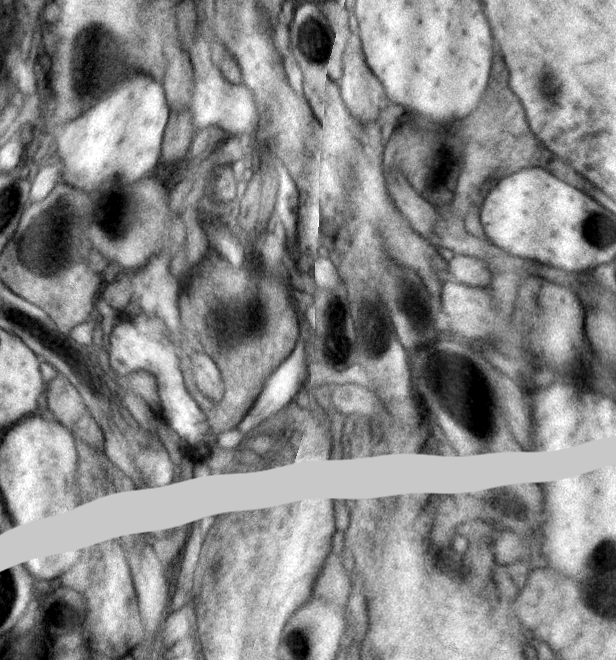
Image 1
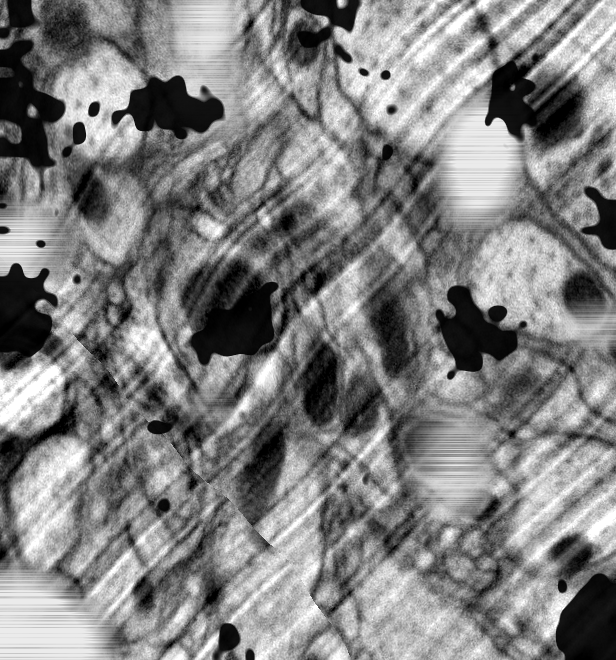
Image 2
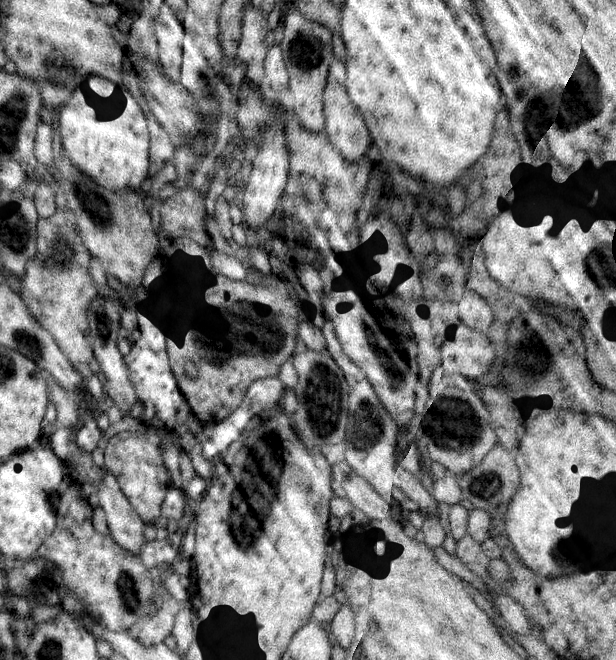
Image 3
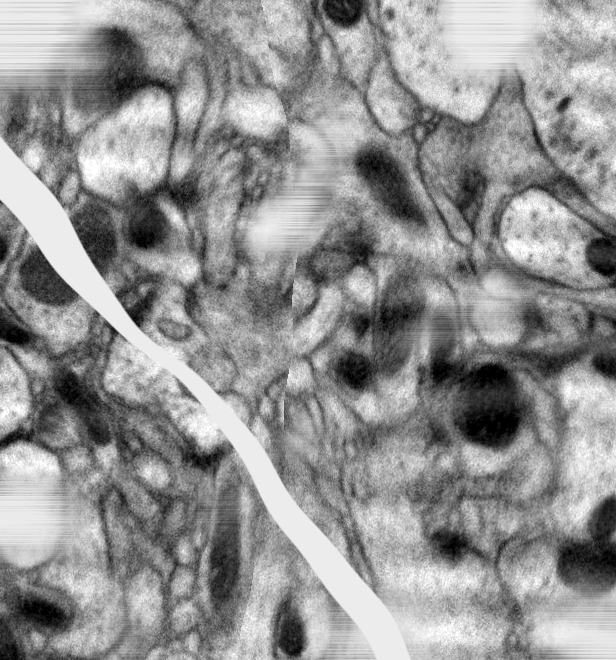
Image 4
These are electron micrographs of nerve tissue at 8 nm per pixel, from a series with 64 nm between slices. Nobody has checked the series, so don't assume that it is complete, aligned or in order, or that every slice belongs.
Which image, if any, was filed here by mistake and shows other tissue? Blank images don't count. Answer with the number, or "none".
none

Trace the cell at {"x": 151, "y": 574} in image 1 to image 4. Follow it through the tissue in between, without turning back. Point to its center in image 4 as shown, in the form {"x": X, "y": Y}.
{"x": 145, "y": 601}

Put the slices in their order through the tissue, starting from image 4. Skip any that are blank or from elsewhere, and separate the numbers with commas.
4, 1, 2, 3

